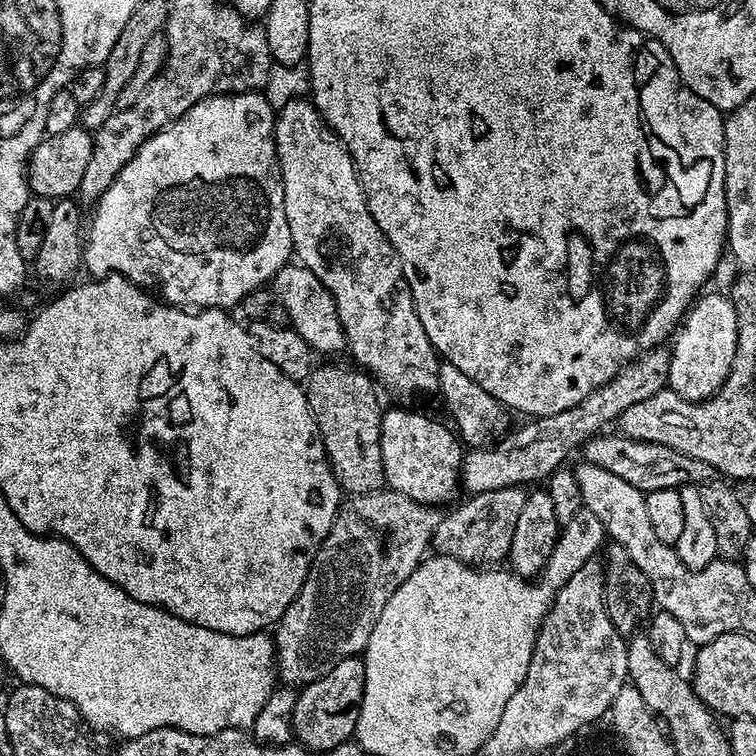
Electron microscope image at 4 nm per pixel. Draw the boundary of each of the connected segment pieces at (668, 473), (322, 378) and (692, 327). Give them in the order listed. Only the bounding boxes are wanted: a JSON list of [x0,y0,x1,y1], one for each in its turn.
[[582,432,716,493],[306,364,386,496],[667,292,738,402]]

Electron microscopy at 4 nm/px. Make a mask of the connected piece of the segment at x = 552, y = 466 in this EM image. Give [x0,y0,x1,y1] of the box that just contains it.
[462,410,581,496]

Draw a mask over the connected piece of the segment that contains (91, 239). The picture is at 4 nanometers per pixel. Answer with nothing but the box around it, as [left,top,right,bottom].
[82,91,293,310]

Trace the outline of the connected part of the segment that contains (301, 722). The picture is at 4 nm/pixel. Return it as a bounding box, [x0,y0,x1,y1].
[292,655,364,754]

